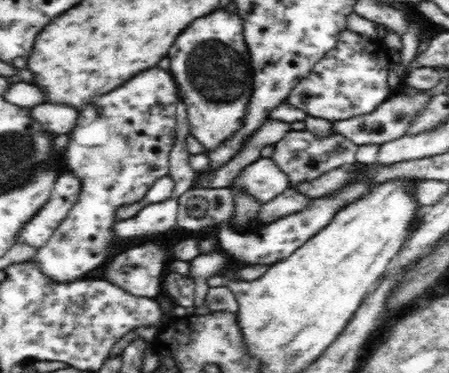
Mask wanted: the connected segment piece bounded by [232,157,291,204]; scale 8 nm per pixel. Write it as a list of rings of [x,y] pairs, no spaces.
[[[260,157],[253,164],[246,166],[232,183],[236,184],[237,181],[262,204],[282,194],[291,184],[288,175],[278,168],[271,157]]]

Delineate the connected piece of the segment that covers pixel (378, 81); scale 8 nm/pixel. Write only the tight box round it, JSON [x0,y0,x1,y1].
[284,31,392,122]

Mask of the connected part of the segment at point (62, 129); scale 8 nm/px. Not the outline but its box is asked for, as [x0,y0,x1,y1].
[31,104,80,136]

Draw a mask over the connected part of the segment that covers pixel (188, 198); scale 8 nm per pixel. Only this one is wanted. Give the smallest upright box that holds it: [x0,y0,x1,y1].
[177,187,233,230]

